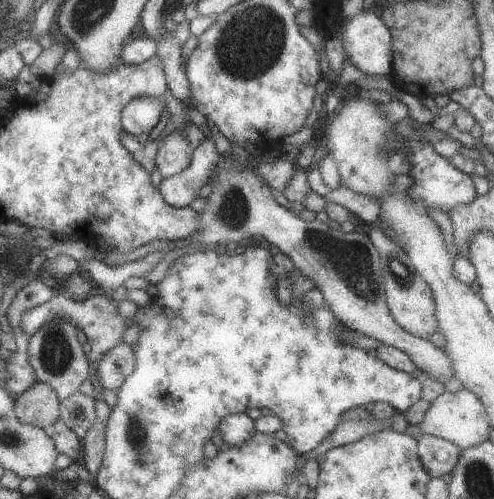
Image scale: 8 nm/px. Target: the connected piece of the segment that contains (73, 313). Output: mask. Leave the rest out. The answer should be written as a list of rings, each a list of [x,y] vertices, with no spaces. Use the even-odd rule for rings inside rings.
[[[56,294],[51,300],[25,311],[22,316],[21,326],[30,337],[35,334],[36,330],[39,330],[39,327],[56,317],[68,319],[74,327],[85,332],[88,343],[91,345],[88,360],[93,362],[93,360],[103,358],[103,355],[114,346],[120,345],[123,342],[123,333],[130,326],[130,319],[119,315],[117,311],[118,304],[108,295],[89,295],[83,301],[75,301],[73,298],[66,298],[62,294]]]

